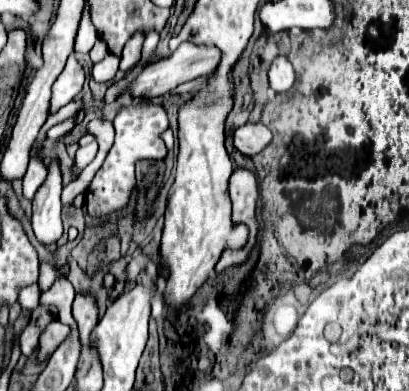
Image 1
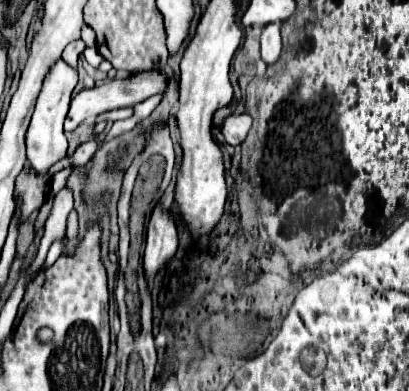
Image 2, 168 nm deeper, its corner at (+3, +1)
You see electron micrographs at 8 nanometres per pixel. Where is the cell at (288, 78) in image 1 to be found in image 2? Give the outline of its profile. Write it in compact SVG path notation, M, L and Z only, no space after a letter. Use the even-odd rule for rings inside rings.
M269 23L263 27L261 33L261 59L265 63L275 63L281 53L281 37L279 37L279 23Z

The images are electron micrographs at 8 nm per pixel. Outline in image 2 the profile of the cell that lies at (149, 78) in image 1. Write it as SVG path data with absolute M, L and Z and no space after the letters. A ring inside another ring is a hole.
M145 71L145 73L125 77L125 79L111 79L103 85L91 87L91 89L83 89L77 95L73 95L73 99L71 99L71 107L69 107L69 113L65 119L65 131L73 131L81 121L97 117L99 113L105 113L111 109L121 109L121 107L133 107L135 103L139 103L151 95L163 93L165 87L167 87L167 79L161 71Z

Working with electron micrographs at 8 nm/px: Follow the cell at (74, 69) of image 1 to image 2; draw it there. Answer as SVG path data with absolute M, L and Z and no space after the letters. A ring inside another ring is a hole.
M79 39L79 41L73 41L73 43L69 43L67 47L65 47L65 51L63 51L63 59L71 65L71 67L77 67L77 59L79 59L79 55L83 53L83 49L85 49L85 43Z

